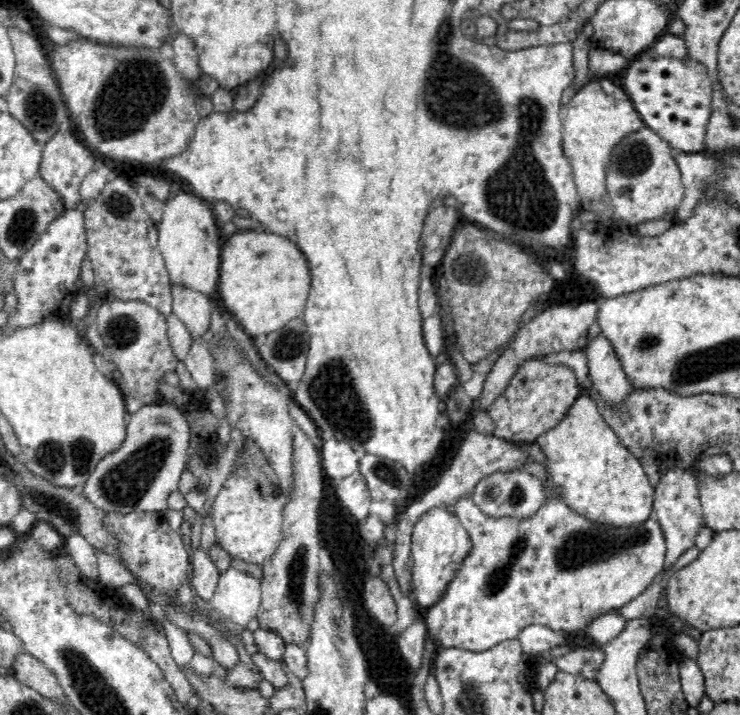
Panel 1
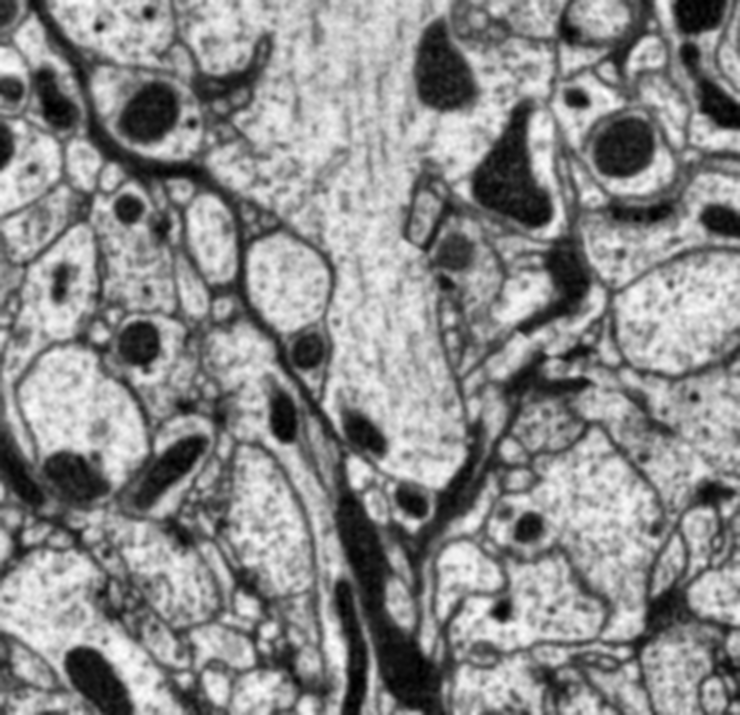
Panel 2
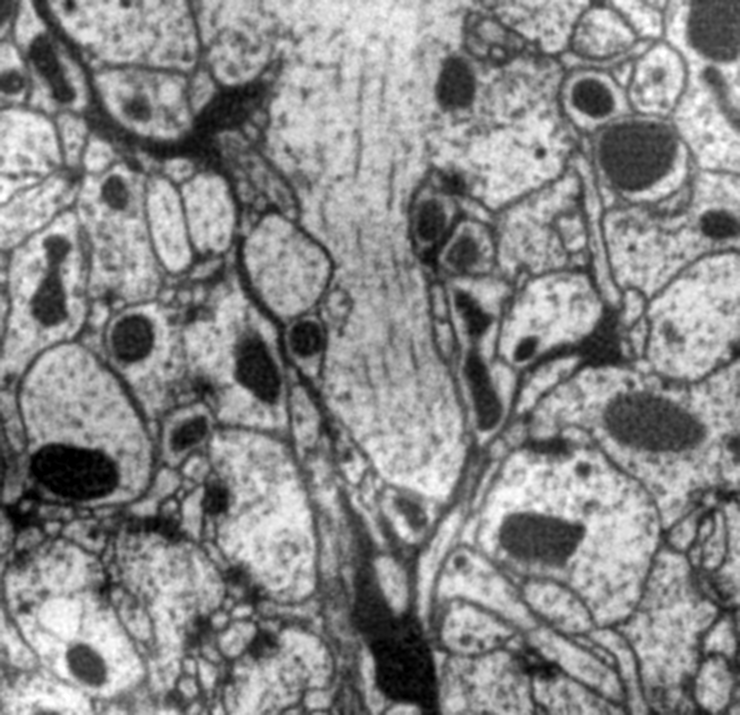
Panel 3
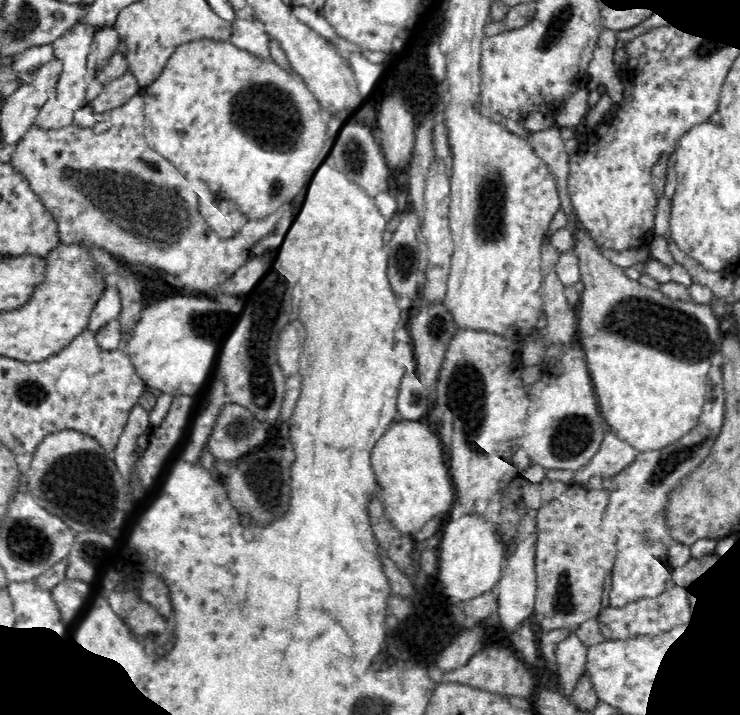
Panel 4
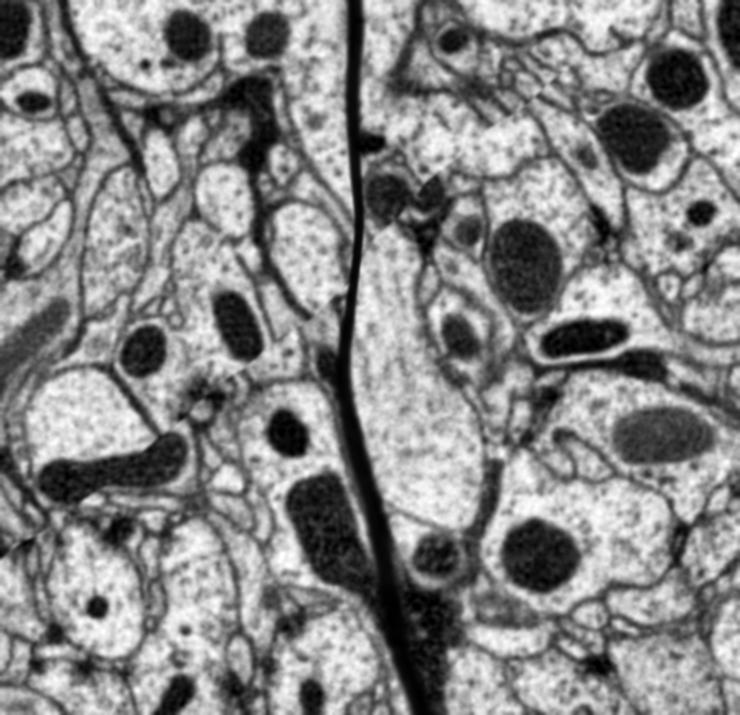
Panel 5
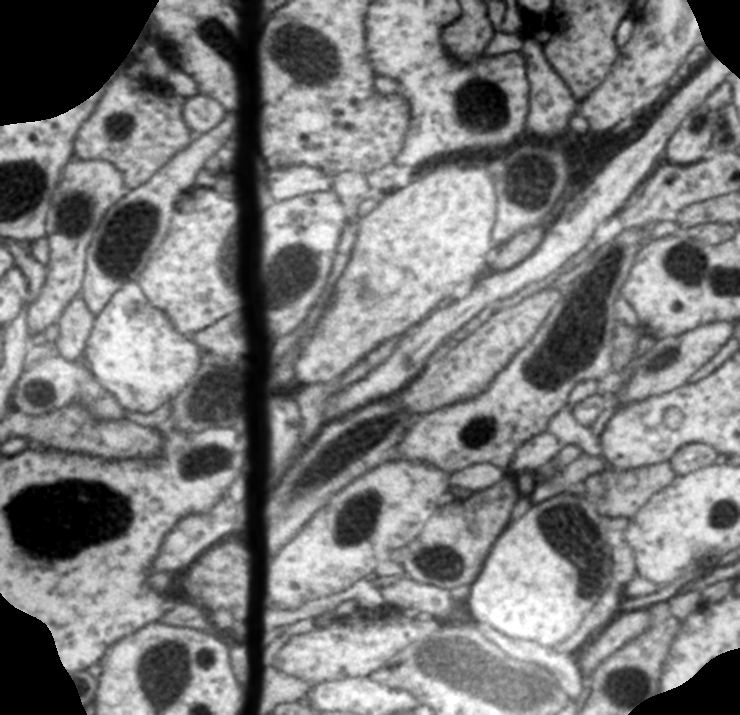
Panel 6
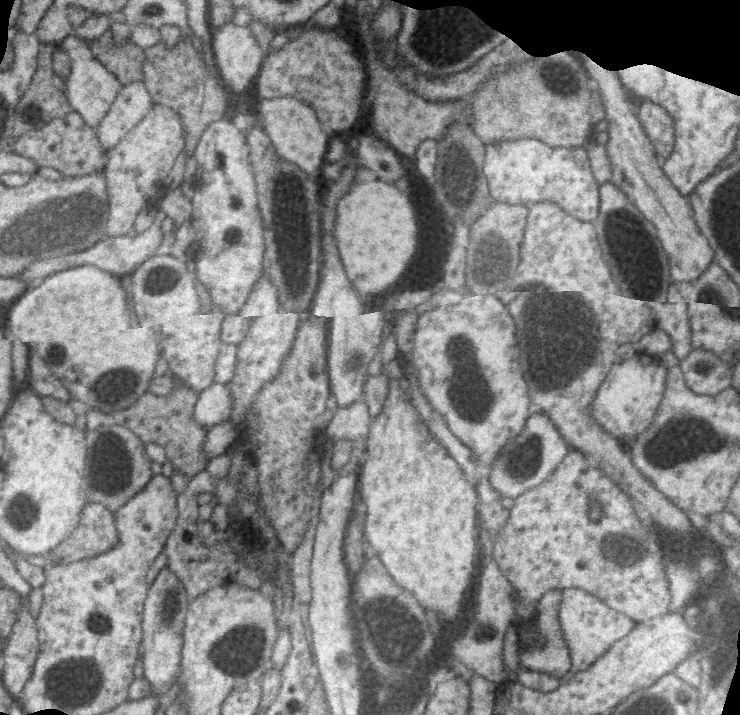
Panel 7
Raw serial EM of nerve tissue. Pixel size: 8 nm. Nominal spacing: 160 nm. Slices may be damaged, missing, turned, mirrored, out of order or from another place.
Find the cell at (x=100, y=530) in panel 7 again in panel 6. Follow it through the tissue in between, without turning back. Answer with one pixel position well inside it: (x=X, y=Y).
(x=688, y=458)

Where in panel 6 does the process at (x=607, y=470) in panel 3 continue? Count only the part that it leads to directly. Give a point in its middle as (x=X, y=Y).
(x=479, y=105)

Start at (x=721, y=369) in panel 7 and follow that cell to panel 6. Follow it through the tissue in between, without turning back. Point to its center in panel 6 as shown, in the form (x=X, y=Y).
(x=203, y=113)

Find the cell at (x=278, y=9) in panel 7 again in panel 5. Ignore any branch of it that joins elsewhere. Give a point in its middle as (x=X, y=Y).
(x=146, y=15)

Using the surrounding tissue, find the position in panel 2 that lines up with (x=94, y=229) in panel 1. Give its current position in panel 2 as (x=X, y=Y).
(x=106, y=239)

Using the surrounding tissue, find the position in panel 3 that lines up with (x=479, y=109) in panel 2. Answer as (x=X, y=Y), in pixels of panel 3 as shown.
(x=491, y=119)

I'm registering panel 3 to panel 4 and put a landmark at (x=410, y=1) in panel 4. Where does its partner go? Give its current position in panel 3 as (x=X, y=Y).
(x=450, y=709)

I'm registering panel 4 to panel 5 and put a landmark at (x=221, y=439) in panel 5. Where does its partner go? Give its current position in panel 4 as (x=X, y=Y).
(x=555, y=314)

